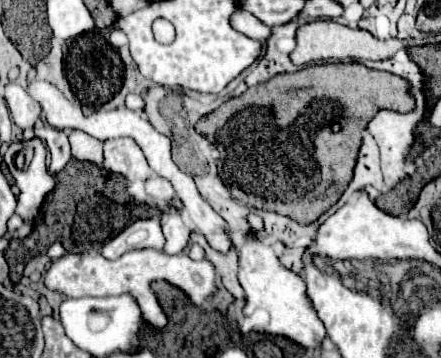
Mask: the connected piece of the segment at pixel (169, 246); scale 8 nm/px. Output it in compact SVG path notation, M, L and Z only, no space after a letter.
M180 211L162 215L162 231L166 237L162 253L176 255L176 253L184 251L184 247L188 245L188 239L190 239L190 229L186 227Z

